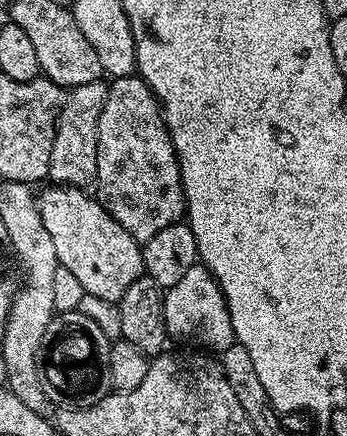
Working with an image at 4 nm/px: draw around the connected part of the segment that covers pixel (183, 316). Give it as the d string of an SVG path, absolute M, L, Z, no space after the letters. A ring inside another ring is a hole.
M200 264L192 266L179 284L165 290L165 327L170 339L190 342L193 345L190 347L205 352L223 352L228 346L234 345L231 316L225 297L207 267Z

